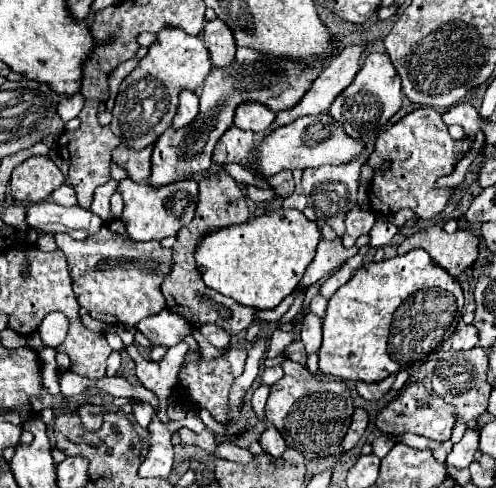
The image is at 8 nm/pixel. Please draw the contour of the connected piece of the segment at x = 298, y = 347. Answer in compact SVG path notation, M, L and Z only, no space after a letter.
M296 340L292 342L286 349L285 349L285 356L290 358L291 360L300 363L301 365L305 366L307 361L307 353L305 351L304 345L300 340Z

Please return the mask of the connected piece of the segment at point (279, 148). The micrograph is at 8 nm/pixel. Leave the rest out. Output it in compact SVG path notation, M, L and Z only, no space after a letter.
M325 112L317 116L303 116L287 126L277 128L253 152L257 152L257 164L255 164L257 172L261 176L273 176L283 168L305 170L305 168L317 168L323 164L333 164L333 166L347 164L349 160L365 152L365 140L349 138L349 134L341 128L341 122L333 120Z

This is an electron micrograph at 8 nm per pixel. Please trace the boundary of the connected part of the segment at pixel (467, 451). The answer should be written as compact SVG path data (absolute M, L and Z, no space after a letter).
M467 430L465 436L461 438L461 442L453 444L453 450L447 456L447 466L453 466L457 470L469 468L477 450L479 450L479 432Z

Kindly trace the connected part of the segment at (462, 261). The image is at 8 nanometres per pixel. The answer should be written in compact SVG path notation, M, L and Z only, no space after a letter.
M429 226L407 236L399 244L399 254L407 254L415 248L423 248L425 252L429 252L441 268L445 268L451 276L457 278L477 260L479 238L469 228L459 228L457 232L447 234L441 226Z

